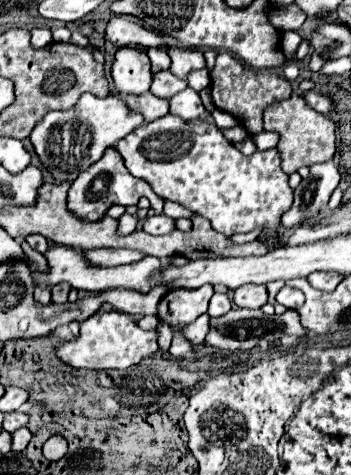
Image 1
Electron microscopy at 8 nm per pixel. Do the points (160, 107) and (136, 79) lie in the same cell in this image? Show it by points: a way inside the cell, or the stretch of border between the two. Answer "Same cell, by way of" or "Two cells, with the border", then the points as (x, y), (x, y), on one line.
Two cells, with the border (123, 96), (130, 94), (140, 95), (144, 92), (149, 91)

